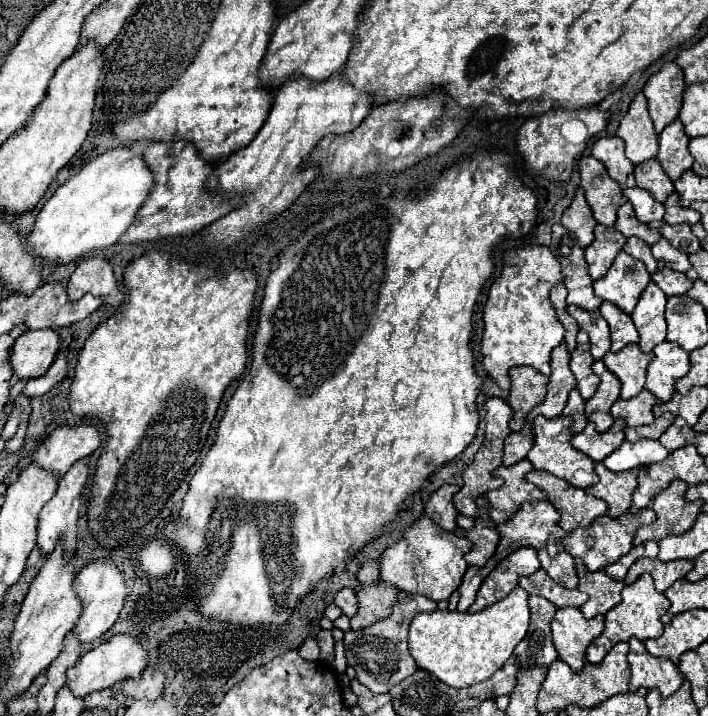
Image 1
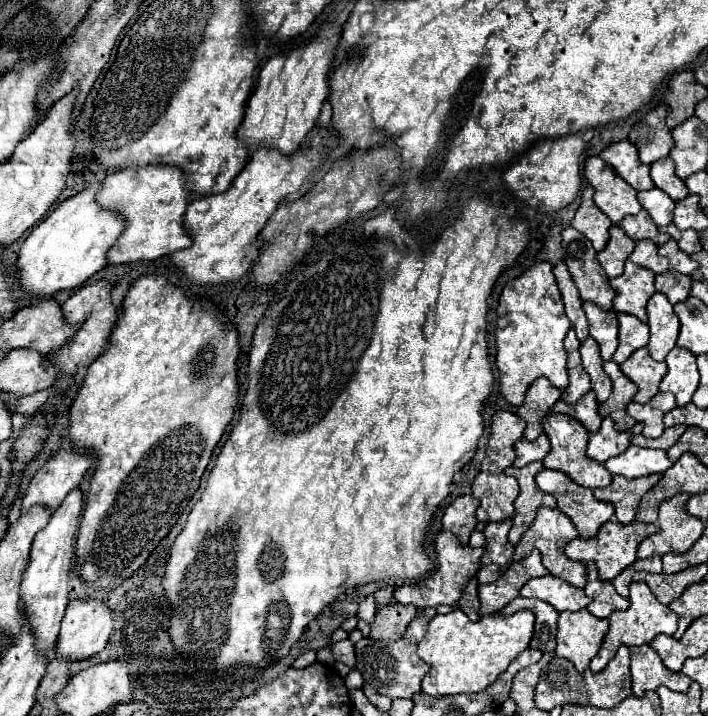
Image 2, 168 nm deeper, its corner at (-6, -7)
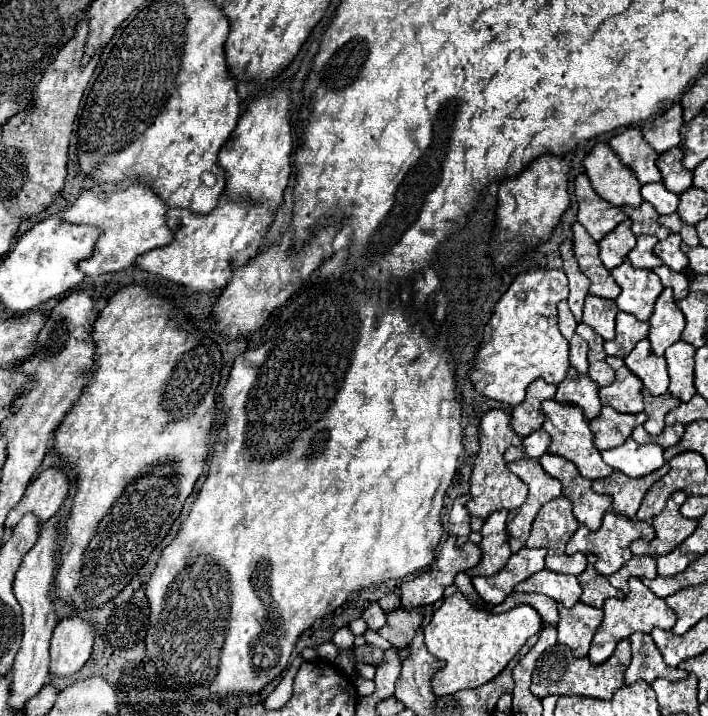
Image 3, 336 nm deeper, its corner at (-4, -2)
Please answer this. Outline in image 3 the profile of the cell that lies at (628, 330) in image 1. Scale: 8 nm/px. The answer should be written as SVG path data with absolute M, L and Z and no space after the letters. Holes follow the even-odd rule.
M619 311L617 313L617 335L613 341L605 343L605 353L613 357L627 357L631 349L645 339L649 333L649 323L639 321L637 317Z

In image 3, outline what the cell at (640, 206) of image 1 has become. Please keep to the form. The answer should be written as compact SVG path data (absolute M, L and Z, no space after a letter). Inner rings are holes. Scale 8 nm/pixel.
M647 183L641 187L641 195L647 203L651 203L655 207L655 211L659 215L669 215L669 213L675 213L677 209L677 203L679 203L679 197L671 191L667 191L663 187L663 183Z

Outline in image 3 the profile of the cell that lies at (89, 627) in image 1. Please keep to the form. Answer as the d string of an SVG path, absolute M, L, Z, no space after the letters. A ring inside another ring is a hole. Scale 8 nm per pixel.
M79 615L65 617L57 623L51 637L51 665L55 675L71 675L79 671L93 649L93 625Z

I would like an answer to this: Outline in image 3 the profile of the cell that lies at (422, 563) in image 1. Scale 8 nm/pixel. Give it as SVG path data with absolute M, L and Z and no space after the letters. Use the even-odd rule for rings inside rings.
M449 535L441 545L439 555L427 571L425 581L409 581L401 585L401 607L413 609L421 605L433 605L443 597L445 587L449 587L459 571L467 571L481 561L479 545L467 541L457 547L455 537Z

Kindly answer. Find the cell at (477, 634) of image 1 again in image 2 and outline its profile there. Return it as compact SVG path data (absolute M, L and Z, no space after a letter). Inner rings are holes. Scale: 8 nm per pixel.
M459 608L449 614L433 616L417 648L419 658L431 664L429 674L423 678L423 692L439 698L485 690L529 646L533 624L535 618L529 610L519 610L513 616L491 614L477 622L471 622Z

